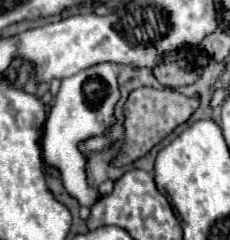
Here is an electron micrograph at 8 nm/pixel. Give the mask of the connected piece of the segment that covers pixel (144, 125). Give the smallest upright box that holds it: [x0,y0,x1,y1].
[113,87,199,165]

